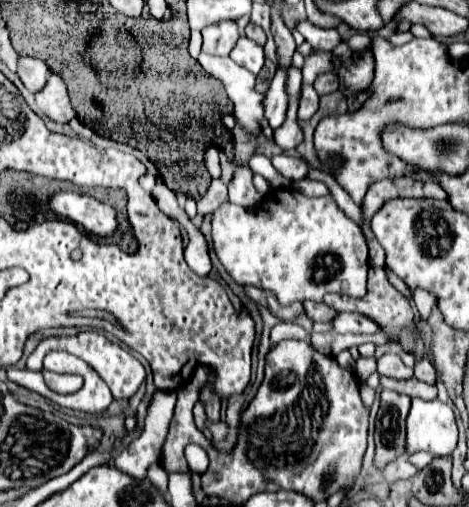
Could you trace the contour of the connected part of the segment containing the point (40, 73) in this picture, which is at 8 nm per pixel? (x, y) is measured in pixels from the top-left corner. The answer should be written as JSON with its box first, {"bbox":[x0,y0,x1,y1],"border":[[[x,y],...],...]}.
{"bbox":[17,57,49,93],"border":[[[21,57],[19,59],[19,69],[17,69],[23,85],[29,89],[29,93],[39,93],[49,77],[49,67],[35,57]]]}

